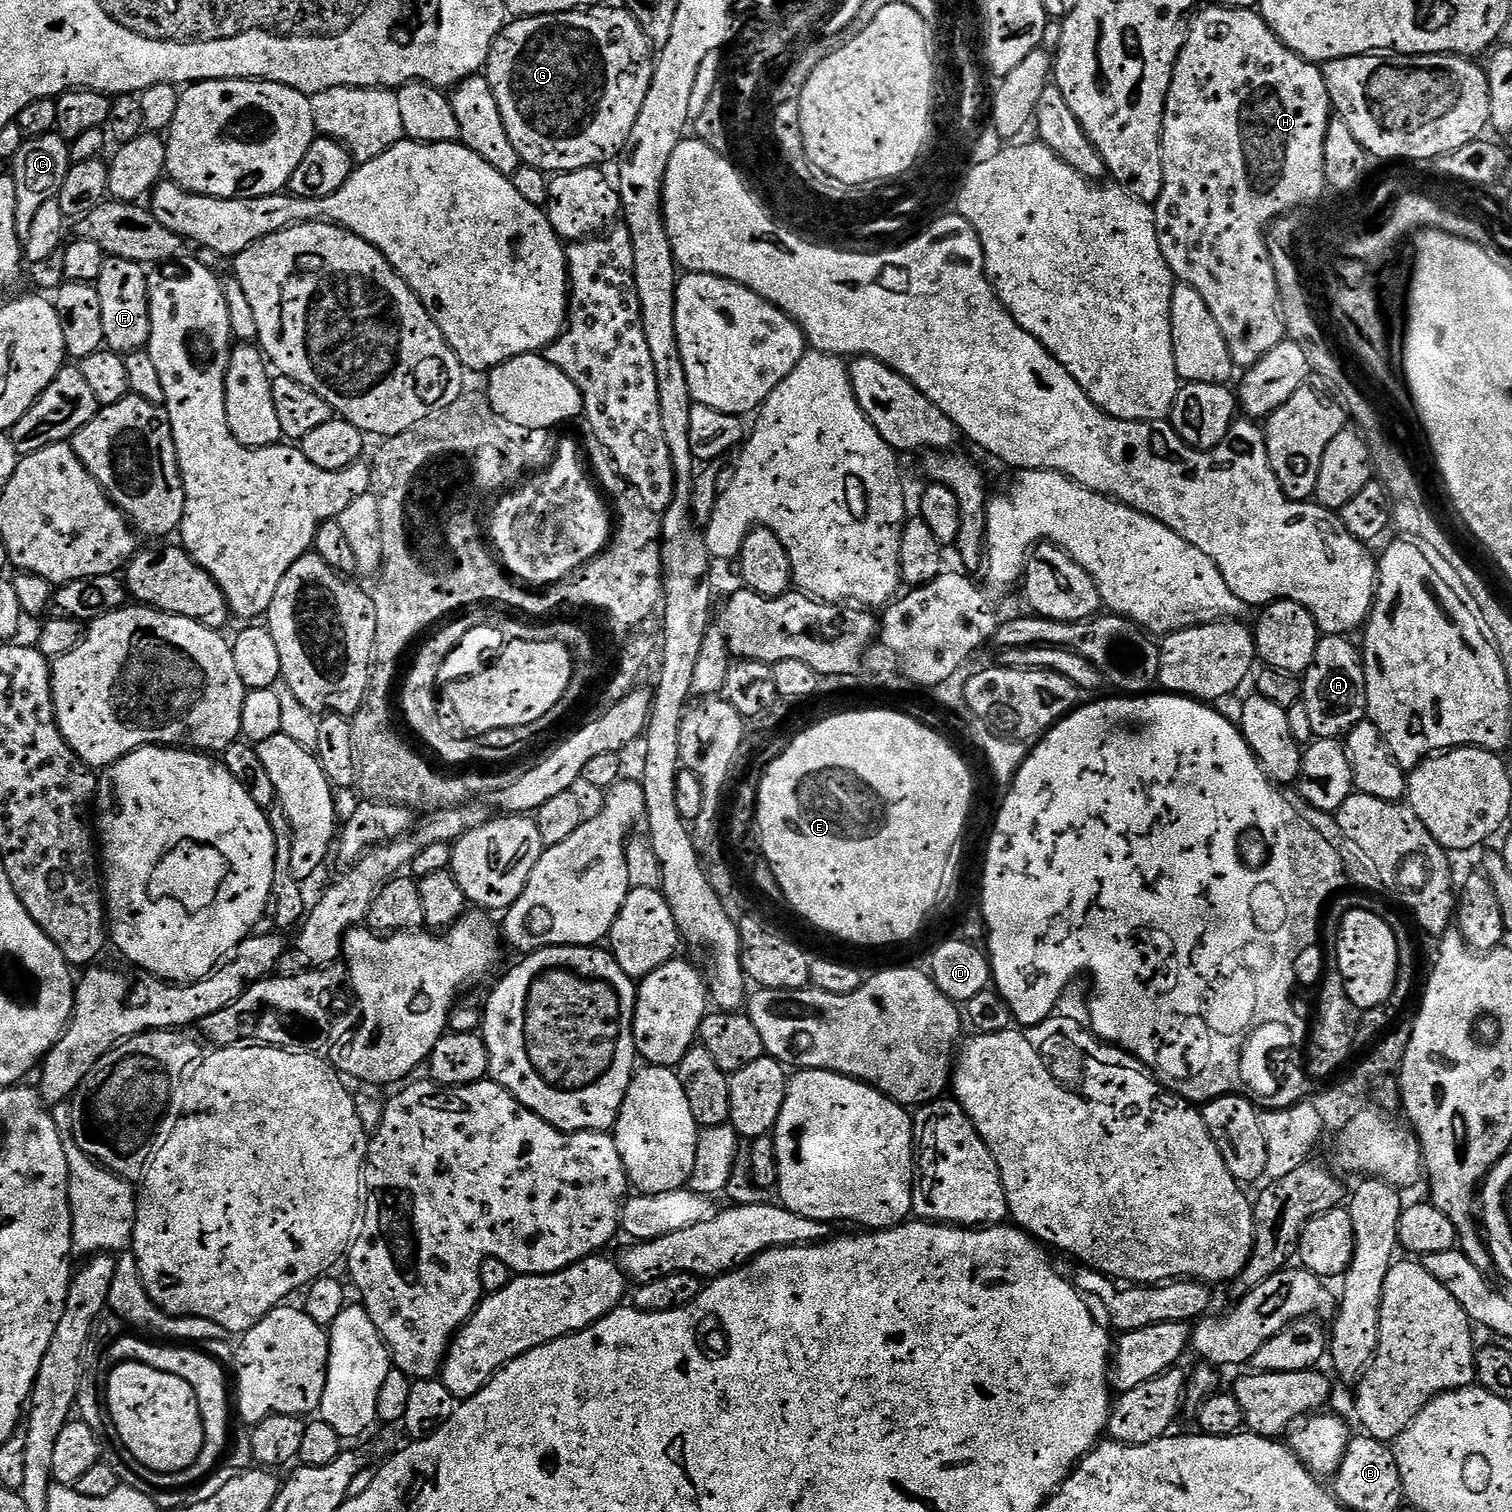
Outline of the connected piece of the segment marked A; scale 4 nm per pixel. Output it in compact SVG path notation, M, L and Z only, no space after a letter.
M1321 635L1318 646L1314 650L1314 662L1302 674L1304 695L1302 702L1310 717L1310 730L1318 740L1340 740L1347 737L1348 731L1358 726L1368 715L1368 699L1366 698L1366 670L1361 649L1351 644L1347 635Z

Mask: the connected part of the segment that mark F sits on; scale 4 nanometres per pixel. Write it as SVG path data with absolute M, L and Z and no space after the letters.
M126 258L105 259L102 274L96 280L98 298L102 302L102 334L107 351L127 354L148 347L150 338L150 306L148 305L148 282L145 265L126 262Z

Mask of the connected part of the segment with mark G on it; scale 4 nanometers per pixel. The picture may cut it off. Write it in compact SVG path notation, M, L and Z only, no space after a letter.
M601 6L591 10L556 12L553 16L525 16L505 23L499 38L494 42L492 51L488 53L486 75L494 98L498 98L498 110L502 110L502 122L506 122L506 134L510 134L510 142L514 142L514 150L518 150L521 165L529 164L546 174L559 174L583 168L608 166L604 164L610 163L612 159L615 161L627 149L628 139L634 130L634 122L638 122L642 104L646 102L650 90L653 69L654 49L649 44L642 26L638 26L635 18L628 13L627 7Z

